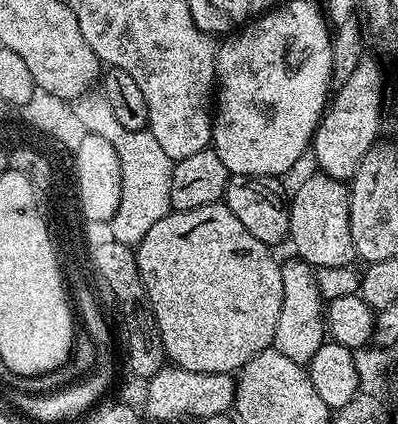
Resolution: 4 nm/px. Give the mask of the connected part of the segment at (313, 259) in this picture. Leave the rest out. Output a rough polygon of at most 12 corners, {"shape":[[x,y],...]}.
{"shape":[[310,176],[289,243],[311,268],[354,264],[350,189]]}

